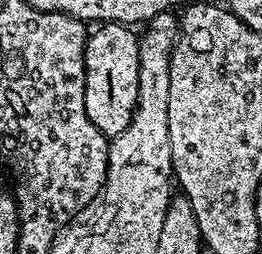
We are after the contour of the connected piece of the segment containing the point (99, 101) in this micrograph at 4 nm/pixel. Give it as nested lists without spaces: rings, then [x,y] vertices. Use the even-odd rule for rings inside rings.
[[[107,22],[86,39],[86,87],[84,106],[86,115],[100,132],[113,136],[124,132],[134,115],[138,103],[138,55],[137,33],[133,34],[129,25],[121,22]]]

